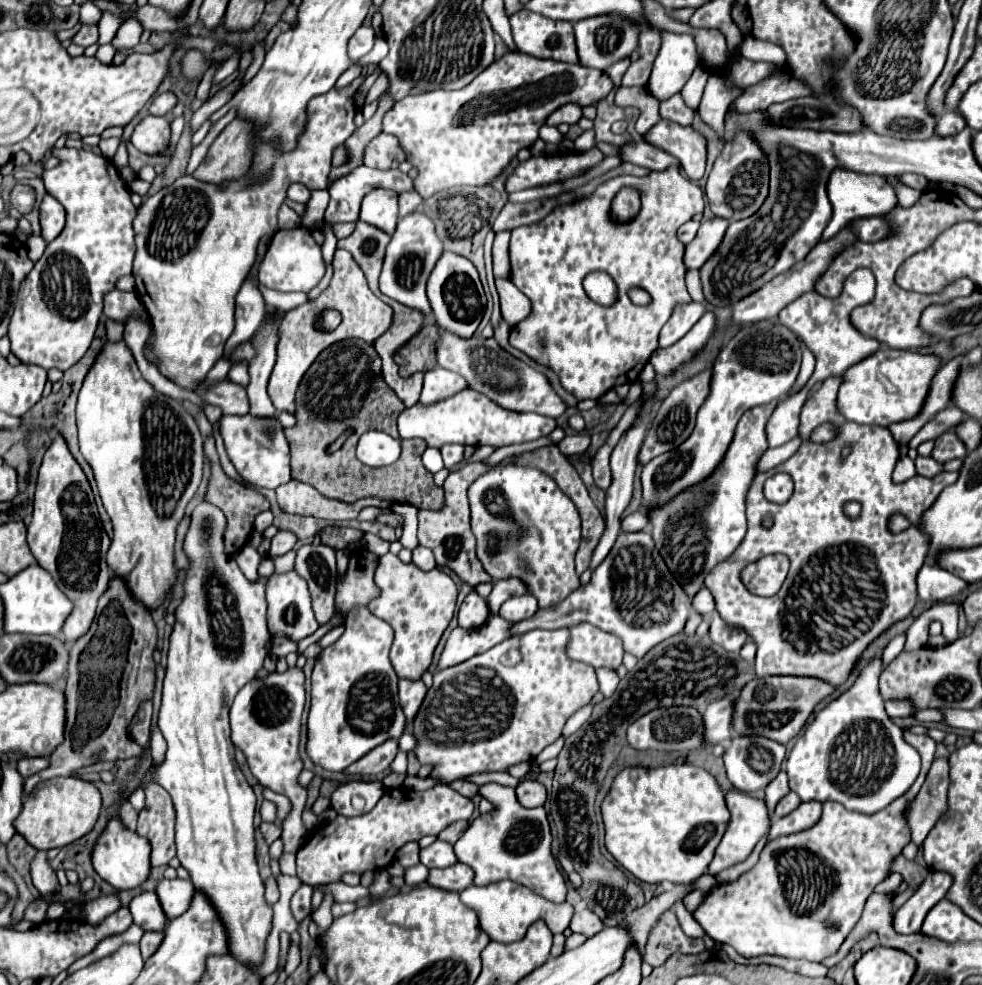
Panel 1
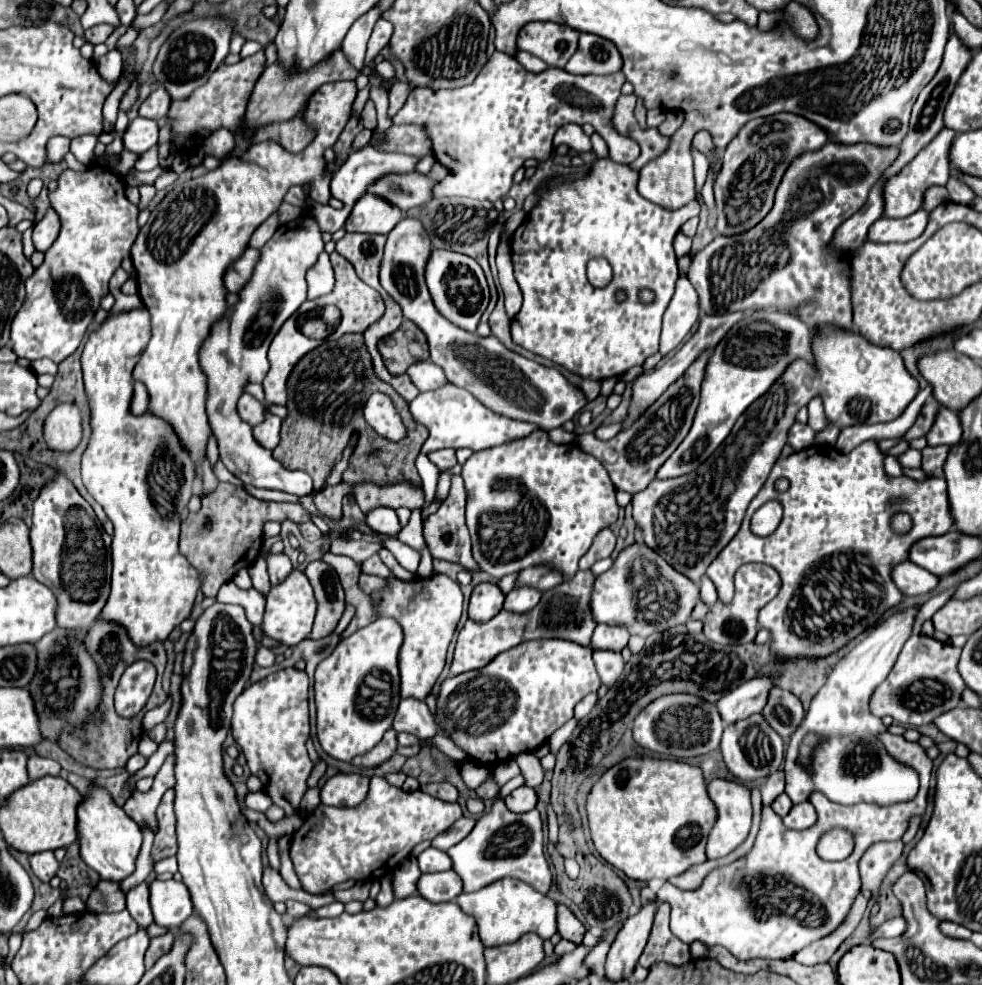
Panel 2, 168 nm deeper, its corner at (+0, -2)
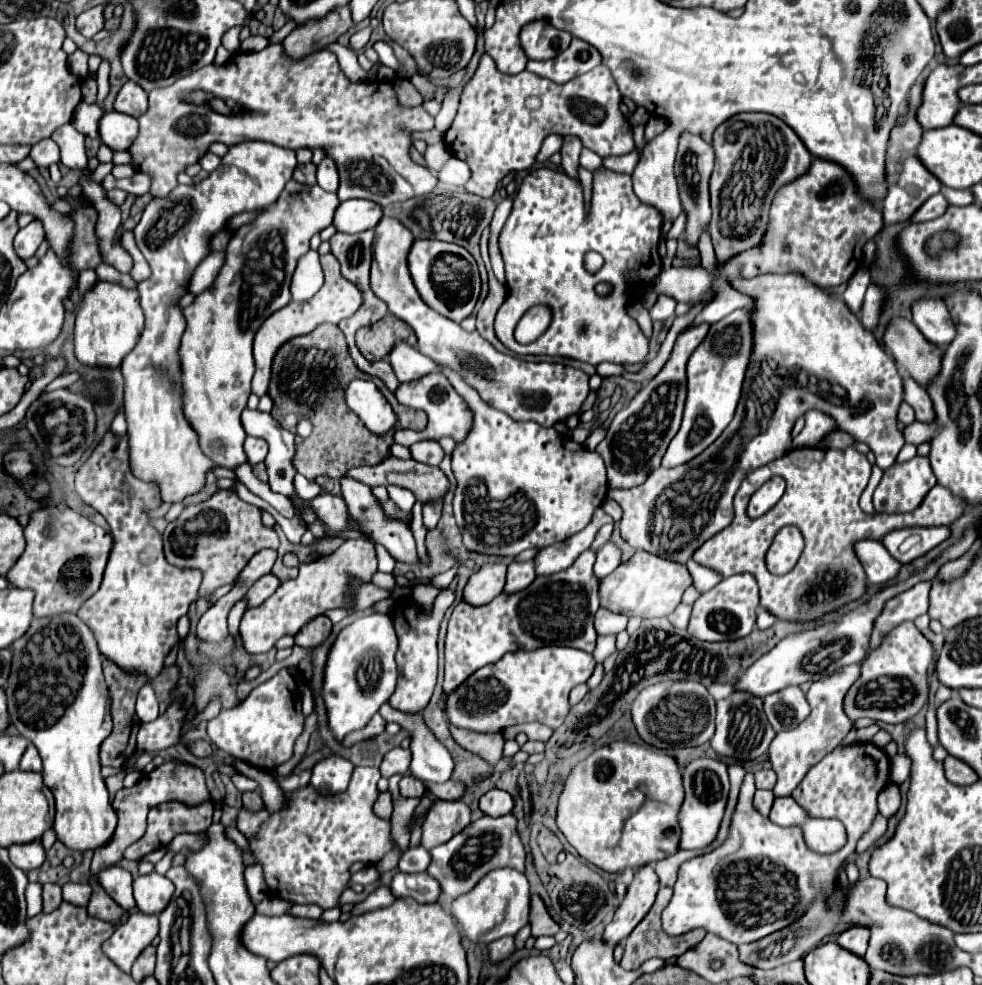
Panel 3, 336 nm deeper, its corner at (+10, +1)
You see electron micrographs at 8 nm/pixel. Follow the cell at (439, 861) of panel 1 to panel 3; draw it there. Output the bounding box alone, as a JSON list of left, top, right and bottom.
[399,845,431,873]

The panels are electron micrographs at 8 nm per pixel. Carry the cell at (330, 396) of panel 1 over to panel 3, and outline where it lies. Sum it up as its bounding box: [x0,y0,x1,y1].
[269,323,427,481]

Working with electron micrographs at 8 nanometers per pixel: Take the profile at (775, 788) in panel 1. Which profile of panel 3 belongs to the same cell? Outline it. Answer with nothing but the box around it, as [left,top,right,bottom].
[755,769,777,789]

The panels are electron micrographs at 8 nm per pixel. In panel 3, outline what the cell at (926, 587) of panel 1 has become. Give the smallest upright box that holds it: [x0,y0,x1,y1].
[855,539,901,585]

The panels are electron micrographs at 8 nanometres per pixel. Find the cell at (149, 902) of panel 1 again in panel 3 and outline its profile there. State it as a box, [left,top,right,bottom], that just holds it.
[99,867,135,911]

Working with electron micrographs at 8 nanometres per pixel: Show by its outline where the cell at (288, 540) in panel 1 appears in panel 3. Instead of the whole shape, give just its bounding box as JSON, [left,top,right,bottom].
[245,573,279,607]

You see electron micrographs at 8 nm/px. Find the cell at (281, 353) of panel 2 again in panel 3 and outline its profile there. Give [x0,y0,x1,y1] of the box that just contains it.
[253,253,361,397]

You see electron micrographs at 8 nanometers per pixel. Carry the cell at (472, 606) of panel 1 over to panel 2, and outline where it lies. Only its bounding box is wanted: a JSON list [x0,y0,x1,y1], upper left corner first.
[469,584,505,622]

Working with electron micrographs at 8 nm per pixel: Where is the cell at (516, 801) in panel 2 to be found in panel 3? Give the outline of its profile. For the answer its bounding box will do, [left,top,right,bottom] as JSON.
[479,789,515,817]

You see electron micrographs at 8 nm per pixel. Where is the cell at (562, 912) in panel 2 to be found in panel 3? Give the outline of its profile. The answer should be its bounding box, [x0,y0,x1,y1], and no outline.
[531,895,561,937]

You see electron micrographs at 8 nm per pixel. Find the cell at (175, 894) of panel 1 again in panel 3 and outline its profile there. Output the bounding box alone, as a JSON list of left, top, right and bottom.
[133,873,175,915]

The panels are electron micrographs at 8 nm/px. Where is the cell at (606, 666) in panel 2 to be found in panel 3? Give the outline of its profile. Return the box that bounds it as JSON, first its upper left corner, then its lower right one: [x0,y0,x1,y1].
[593,635,615,663]

